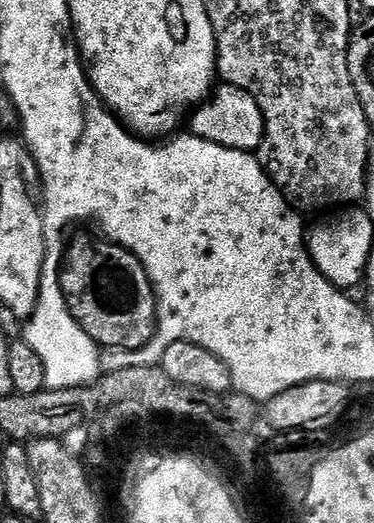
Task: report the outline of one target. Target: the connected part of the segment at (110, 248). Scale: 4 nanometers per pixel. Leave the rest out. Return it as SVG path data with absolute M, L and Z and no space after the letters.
M82 236L79 240L72 241L71 244L69 241L68 247L65 249L64 263L60 268L60 279L66 305L72 318L76 318L78 325L94 339L95 344L106 350L136 351L154 337L154 329L158 326L158 302L154 283L133 252L105 238L97 239Z

